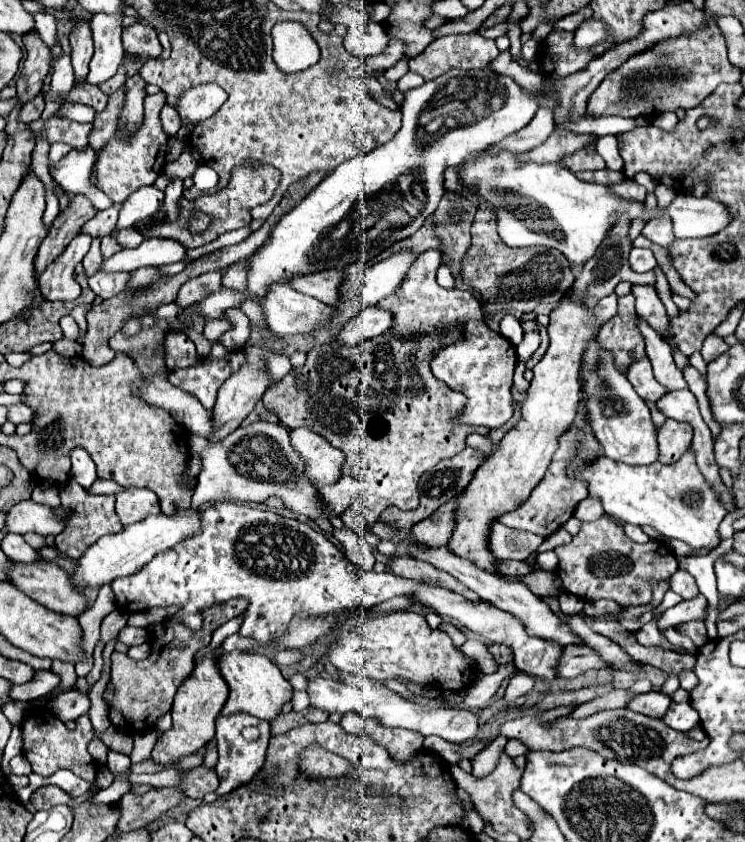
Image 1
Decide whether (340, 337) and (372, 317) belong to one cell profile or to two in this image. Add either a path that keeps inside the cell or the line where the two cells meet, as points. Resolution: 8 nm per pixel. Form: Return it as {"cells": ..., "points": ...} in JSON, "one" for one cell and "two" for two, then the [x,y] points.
{"cells":"one","points":[[358,330]]}

